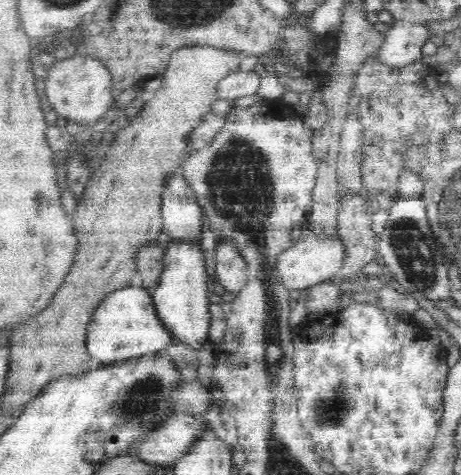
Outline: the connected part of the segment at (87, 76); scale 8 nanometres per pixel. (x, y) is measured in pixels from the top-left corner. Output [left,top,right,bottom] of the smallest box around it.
[44,55,114,126]

